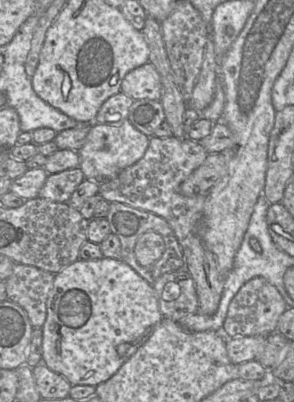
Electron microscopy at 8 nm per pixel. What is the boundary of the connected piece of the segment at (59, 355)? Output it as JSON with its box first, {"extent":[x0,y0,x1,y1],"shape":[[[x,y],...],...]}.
{"extent":[42,257,163,386],"shape":[[[102,257],[98,260],[81,260],[78,259],[68,265],[60,272],[55,274],[53,286],[49,292],[47,302],[47,316],[42,326],[43,343],[42,343],[42,362],[52,371],[62,375],[72,386],[73,385],[90,385],[97,386],[110,379],[120,367],[152,336],[154,331],[163,320],[163,315],[159,309],[159,302],[154,288],[135,270],[121,259]]]}

